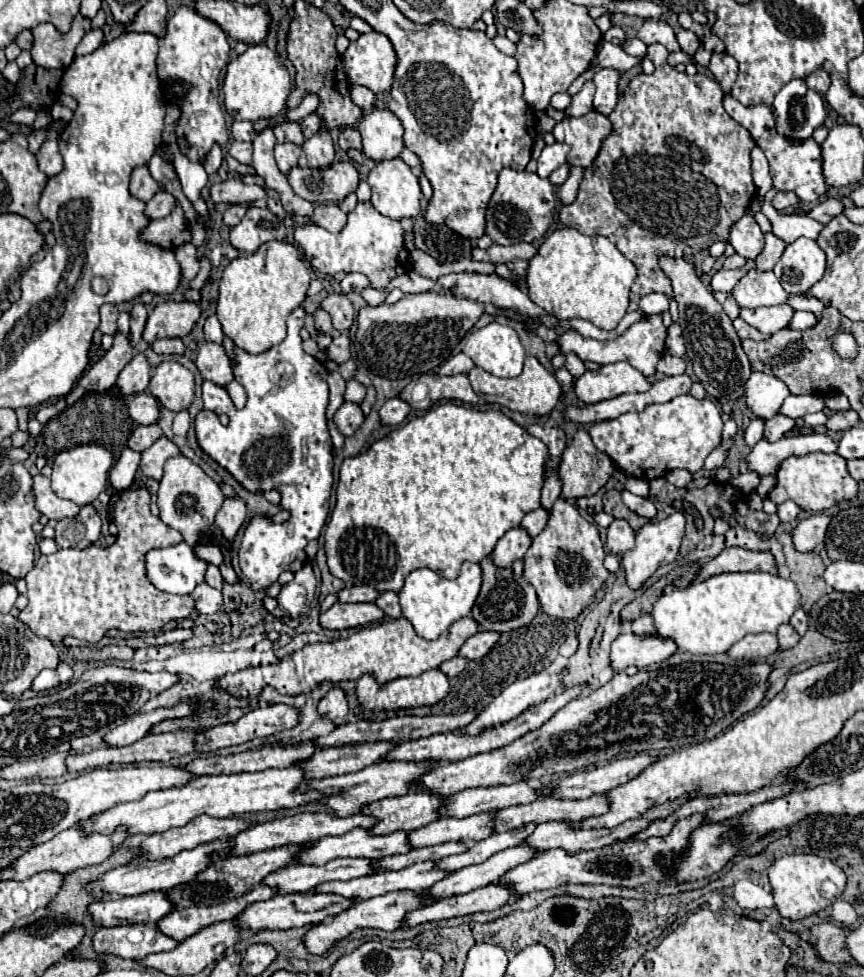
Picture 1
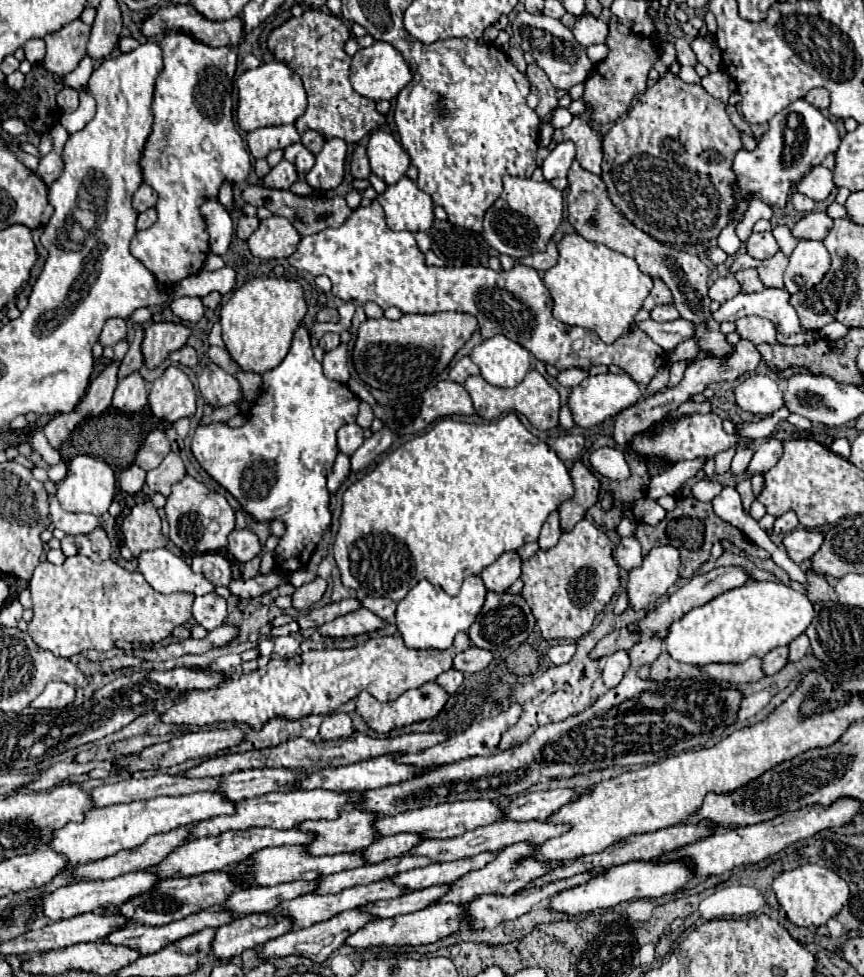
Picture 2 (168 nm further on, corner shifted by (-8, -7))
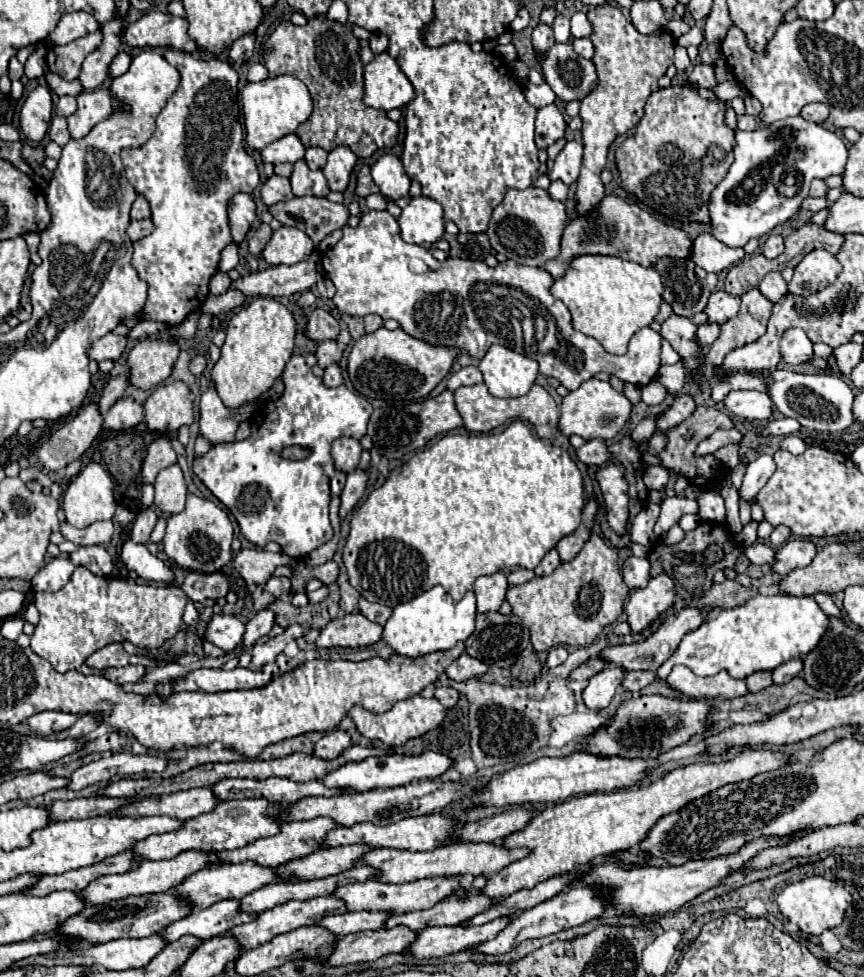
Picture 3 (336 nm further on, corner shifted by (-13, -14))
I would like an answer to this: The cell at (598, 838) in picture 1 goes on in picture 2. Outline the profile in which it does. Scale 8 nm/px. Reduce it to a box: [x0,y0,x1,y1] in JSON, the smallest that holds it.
[441,841,565,903]

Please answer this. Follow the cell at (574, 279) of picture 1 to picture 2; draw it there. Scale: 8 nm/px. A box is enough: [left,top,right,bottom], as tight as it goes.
[543,233,653,343]

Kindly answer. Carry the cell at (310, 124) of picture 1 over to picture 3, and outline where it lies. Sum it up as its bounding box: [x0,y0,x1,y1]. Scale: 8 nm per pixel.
[304,146,328,170]

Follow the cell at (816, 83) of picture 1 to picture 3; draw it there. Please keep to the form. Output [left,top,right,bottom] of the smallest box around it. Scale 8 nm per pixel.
[800,102,828,124]

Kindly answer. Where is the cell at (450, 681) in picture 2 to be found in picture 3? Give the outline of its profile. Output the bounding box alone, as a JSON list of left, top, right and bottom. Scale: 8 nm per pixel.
[434,686,458,708]

